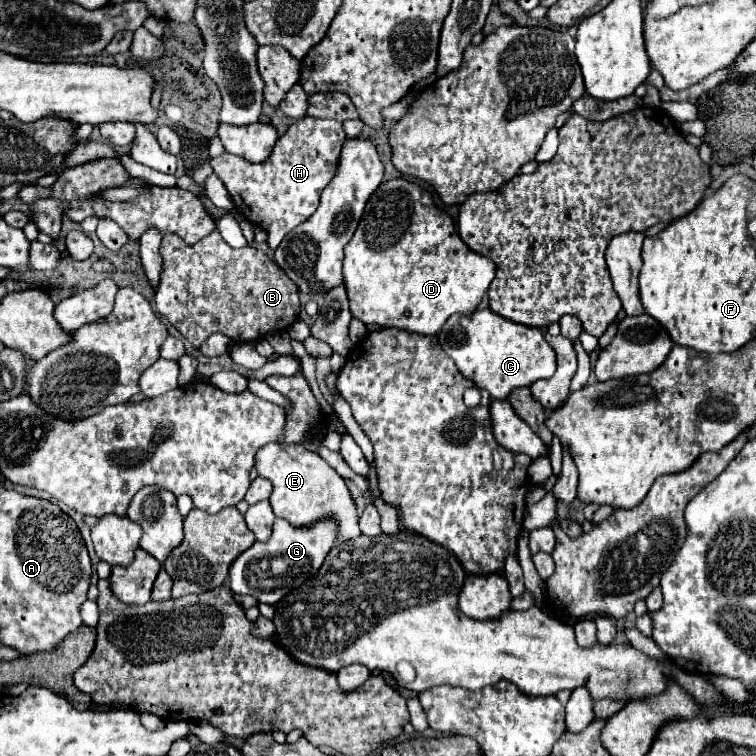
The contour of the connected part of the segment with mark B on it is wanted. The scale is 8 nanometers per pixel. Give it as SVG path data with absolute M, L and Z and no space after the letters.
M213 231L195 245L187 245L181 237L165 235L161 240L160 254L163 257L163 275L155 291L155 307L159 315L167 317L167 321L195 349L199 349L199 345L213 333L223 333L235 343L263 339L269 333L289 329L299 317L301 303L297 285L283 273L283 269L279 269L273 259L251 245L233 249L221 239L219 231Z

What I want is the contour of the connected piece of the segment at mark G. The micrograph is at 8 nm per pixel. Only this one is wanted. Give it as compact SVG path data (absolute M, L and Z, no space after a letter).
M277 519L269 541L255 541L235 559L229 569L229 587L239 595L253 595L257 601L273 605L283 599L287 591L299 587L305 579L313 577L335 543L337 535L335 523L331 519L319 521L309 529L295 529L293 525L289 525L289 521Z

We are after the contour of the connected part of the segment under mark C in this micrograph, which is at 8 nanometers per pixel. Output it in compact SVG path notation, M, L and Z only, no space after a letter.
M477 309L471 315L451 315L437 337L445 353L457 363L459 371L493 399L505 399L513 389L529 387L555 373L555 351L545 341L541 329L513 323L491 309Z

